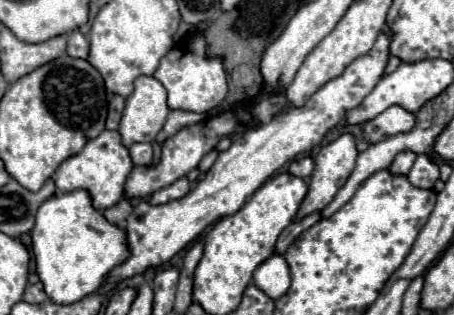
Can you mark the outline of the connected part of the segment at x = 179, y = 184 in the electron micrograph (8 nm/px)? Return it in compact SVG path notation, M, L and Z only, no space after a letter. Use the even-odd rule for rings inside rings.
M180 177L178 181L174 181L170 187L164 187L160 191L156 191L152 197L150 197L150 203L152 205L162 205L162 203L168 203L172 199L180 199L184 197L186 193L190 191L190 181L186 177Z

